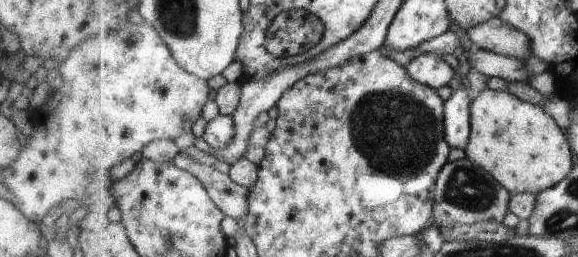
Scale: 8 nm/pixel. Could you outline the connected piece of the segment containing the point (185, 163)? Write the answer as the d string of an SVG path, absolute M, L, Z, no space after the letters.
M181 151L180 155L176 157L175 163L178 167L196 175L204 183L212 201L226 217L234 219L236 223L242 217L248 217L250 188L238 185L229 174L220 173L210 164L198 163L198 161L190 159L184 151Z

